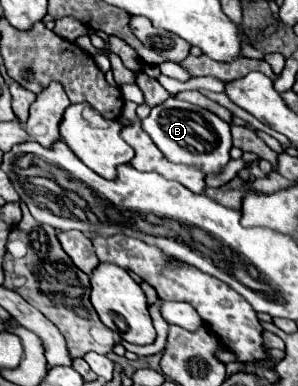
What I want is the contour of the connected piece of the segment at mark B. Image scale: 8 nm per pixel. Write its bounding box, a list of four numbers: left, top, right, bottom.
[143,96,233,174]

